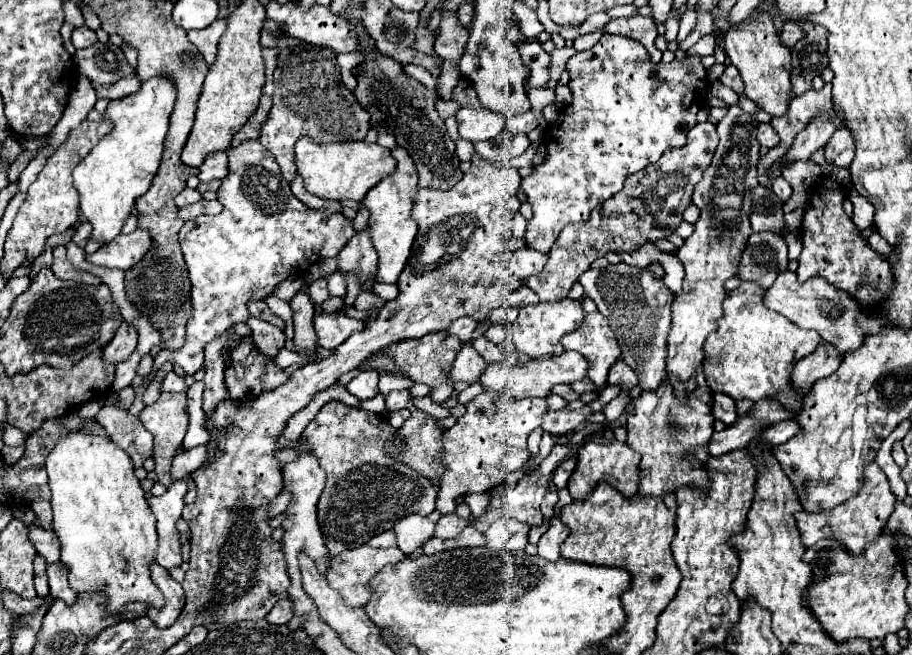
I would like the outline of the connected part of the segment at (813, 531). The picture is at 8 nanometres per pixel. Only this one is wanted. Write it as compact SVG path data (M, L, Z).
M873 461L865 467L863 487L849 501L837 505L829 513L827 511L817 511L817 513L801 511L795 517L797 517L797 527L801 531L801 539L803 539L805 547L811 547L819 539L837 539L841 545L845 545L845 549L851 555L861 555L865 545L881 535L881 531L887 525L887 519L893 513L893 509L895 509L895 495L889 489L889 481L887 481L885 473Z

